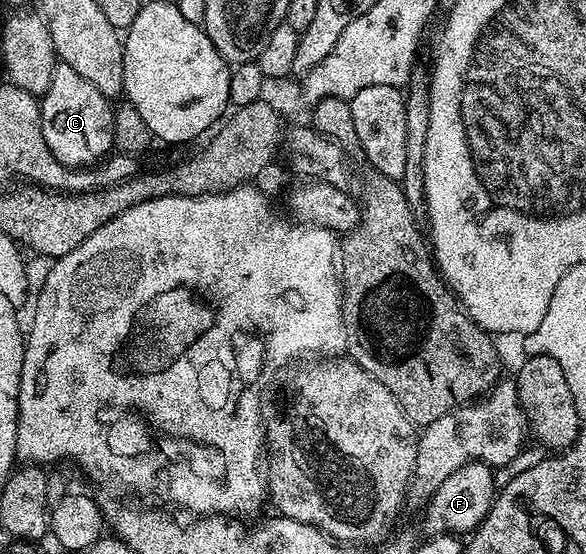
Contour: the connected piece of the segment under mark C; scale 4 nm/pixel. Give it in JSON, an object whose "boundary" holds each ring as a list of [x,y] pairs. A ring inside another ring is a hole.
{"boundary":[[[59,63],[51,75],[51,87],[40,98],[43,139],[59,159],[71,169],[92,167],[109,156],[113,144],[113,109],[110,98],[103,96],[74,68]]]}

